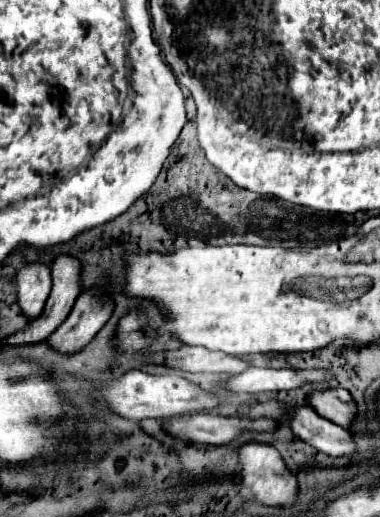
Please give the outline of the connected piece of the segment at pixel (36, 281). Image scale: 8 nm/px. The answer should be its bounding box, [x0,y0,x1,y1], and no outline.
[17,264,51,320]

